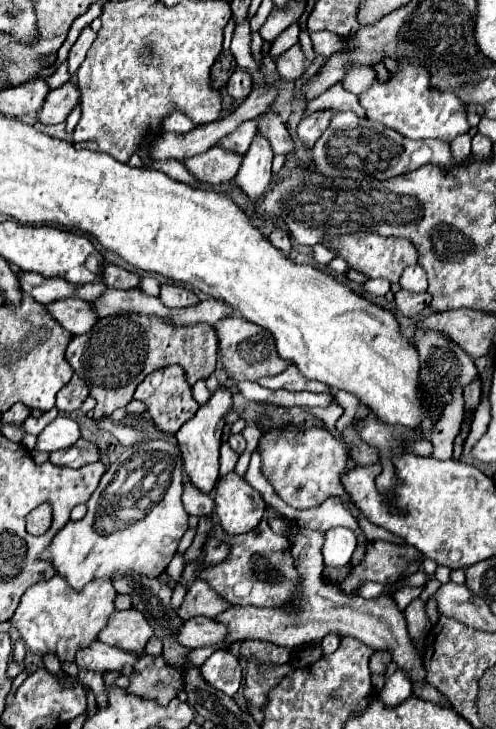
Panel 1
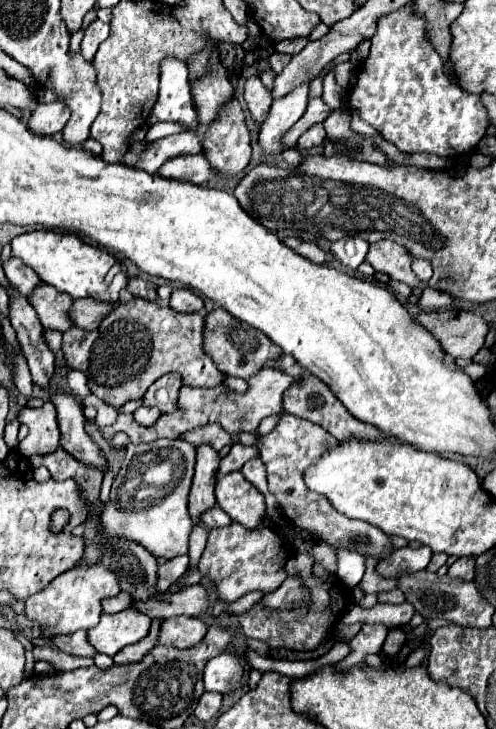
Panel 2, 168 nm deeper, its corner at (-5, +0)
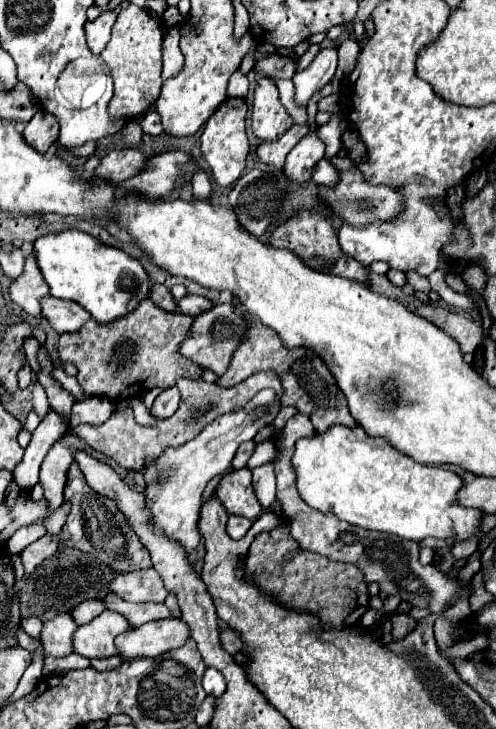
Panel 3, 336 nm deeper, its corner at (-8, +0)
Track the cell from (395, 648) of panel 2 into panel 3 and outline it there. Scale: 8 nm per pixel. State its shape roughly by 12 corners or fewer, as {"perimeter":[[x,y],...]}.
{"perimeter":[[395,613],[393,639],[403,639],[417,627],[417,619]]}

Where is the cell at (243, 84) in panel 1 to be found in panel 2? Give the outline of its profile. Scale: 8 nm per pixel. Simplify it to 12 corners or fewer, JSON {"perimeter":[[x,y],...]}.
{"perimeter":[[258,75],[246,79],[244,99],[262,123],[272,105],[270,89]]}

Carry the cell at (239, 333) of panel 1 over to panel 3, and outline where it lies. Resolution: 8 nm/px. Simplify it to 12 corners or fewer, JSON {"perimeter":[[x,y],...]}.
{"perimeter":[[231,303],[193,319],[179,353],[223,375],[247,331]]}

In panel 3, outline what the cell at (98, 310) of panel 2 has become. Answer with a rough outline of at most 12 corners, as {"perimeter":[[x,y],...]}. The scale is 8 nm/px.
{"perimeter":[[41,299],[41,315],[57,333],[73,333],[91,319],[79,303]]}

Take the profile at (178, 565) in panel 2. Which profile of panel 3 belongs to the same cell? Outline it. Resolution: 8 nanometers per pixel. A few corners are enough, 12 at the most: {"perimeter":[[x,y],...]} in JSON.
{"perimeter":[[155,569],[123,573],[109,587],[135,603],[163,603]]}

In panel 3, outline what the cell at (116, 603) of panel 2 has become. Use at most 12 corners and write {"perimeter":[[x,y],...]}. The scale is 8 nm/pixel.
{"perimeter":[[99,599],[83,601],[71,617],[77,625],[95,619],[105,605]]}

